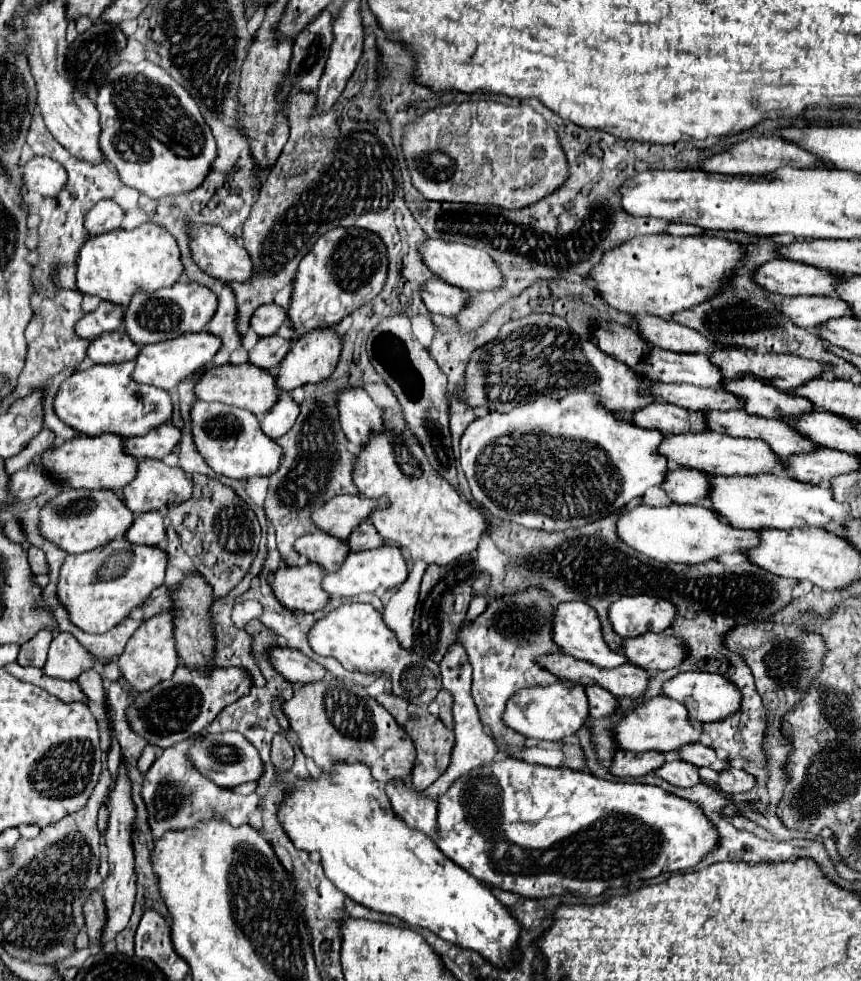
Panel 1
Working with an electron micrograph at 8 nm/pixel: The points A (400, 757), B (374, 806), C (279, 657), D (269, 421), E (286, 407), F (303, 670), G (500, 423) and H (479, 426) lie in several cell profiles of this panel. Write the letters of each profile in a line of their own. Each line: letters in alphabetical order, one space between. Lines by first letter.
A
B
C F
D E
G H

